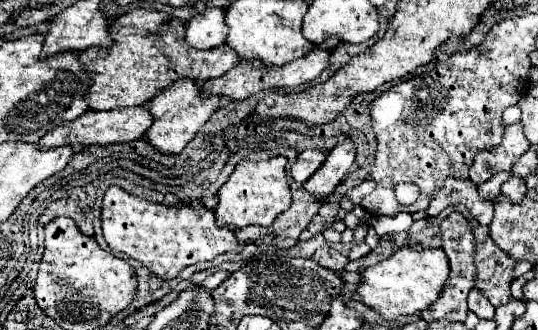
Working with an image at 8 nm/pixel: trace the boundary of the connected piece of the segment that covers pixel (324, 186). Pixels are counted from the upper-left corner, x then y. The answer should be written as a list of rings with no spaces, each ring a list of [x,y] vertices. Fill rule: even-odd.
[[[345,137],[341,143],[337,143],[325,163],[305,181],[305,189],[313,195],[317,195],[317,199],[327,201],[333,193],[333,189],[341,183],[341,179],[345,177],[347,169],[353,165],[355,161],[355,147],[353,147],[353,139]]]

